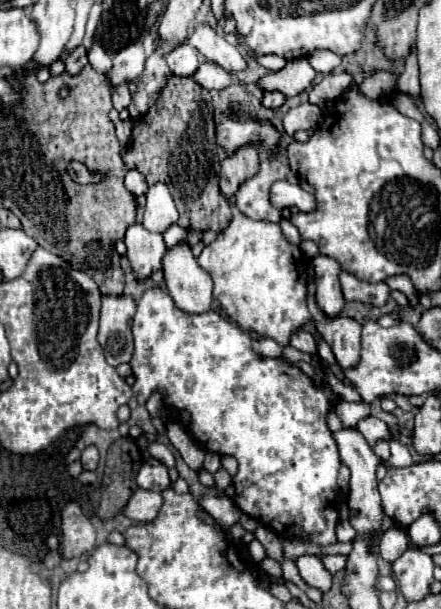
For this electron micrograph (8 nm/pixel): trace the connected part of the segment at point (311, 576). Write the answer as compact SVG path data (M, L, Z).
M301 557L295 561L301 579L309 585L315 587L319 591L327 591L331 587L331 573L327 571L327 567L323 565L321 557Z

